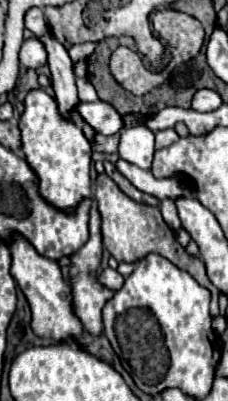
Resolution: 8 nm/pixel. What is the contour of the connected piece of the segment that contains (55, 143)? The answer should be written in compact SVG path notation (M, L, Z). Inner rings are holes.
M34 89L26 95L24 113L20 117L20 133L22 133L22 153L38 177L40 195L54 209L72 215L84 199L92 197L90 141L86 139L80 127L76 127L70 119L58 113L56 101L44 89Z

